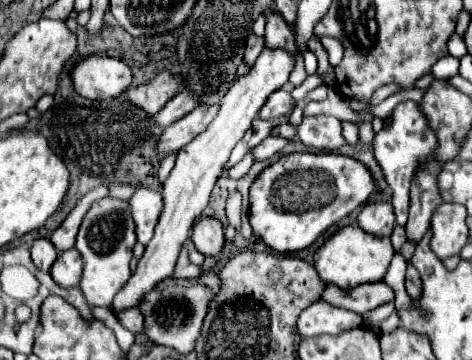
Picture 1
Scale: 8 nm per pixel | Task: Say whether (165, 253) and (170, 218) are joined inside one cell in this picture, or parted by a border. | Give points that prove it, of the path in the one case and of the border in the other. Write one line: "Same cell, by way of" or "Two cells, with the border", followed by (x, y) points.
Same cell, by way of (168, 235)

